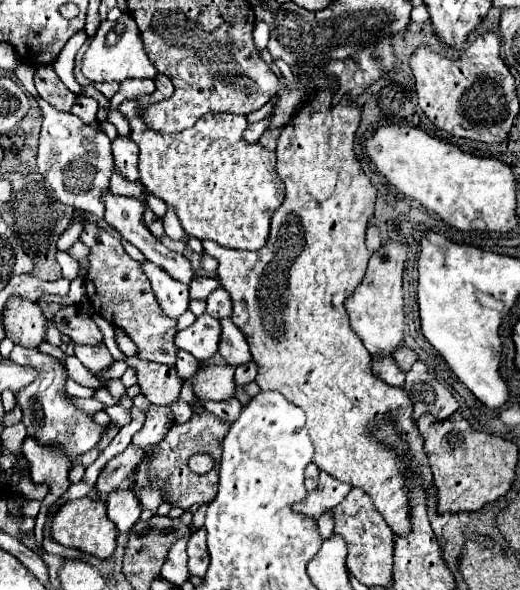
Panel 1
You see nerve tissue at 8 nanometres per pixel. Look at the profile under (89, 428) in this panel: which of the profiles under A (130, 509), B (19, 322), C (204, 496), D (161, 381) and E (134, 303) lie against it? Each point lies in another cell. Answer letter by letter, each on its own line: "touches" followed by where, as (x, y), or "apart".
A: apart
B: touches (25, 346)
C: apart
D: apart
E: apart

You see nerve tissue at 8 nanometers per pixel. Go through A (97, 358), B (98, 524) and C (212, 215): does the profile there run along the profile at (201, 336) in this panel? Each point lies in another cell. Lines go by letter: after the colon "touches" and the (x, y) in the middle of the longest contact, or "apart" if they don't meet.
A: apart
B: apart
C: apart

